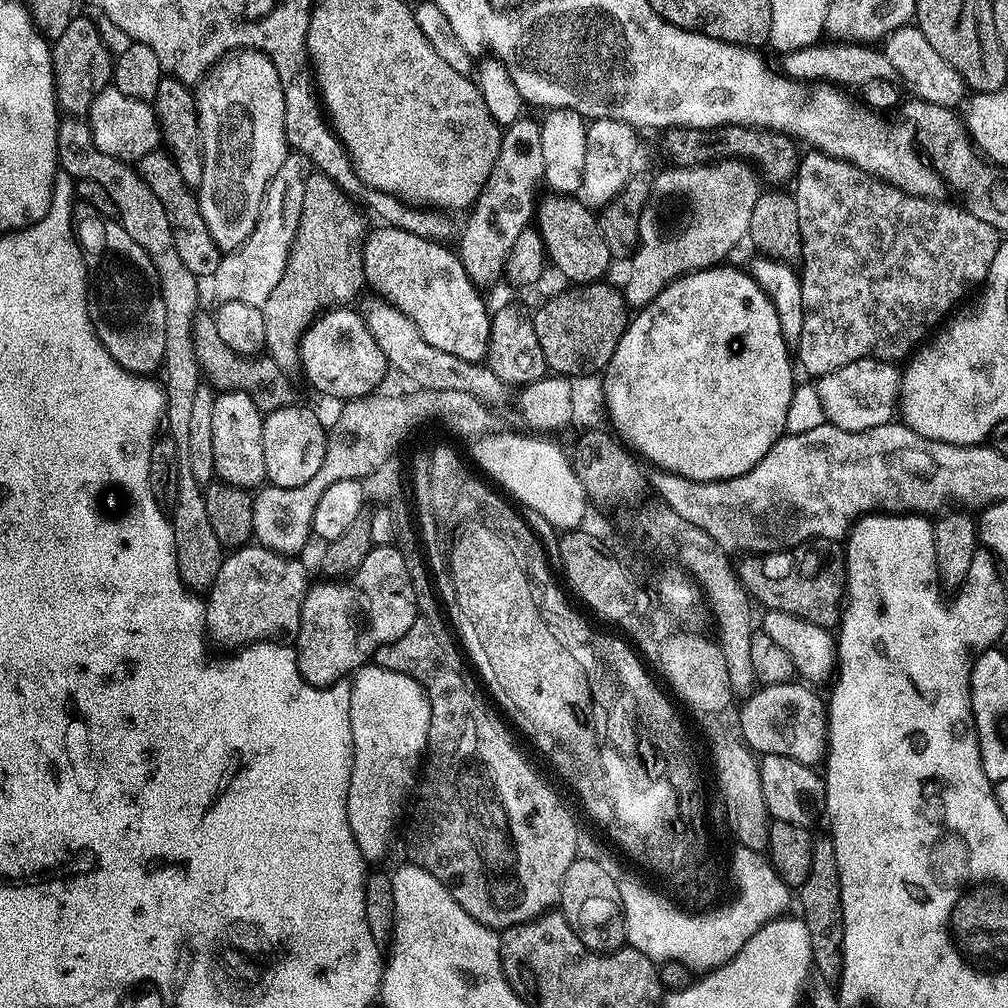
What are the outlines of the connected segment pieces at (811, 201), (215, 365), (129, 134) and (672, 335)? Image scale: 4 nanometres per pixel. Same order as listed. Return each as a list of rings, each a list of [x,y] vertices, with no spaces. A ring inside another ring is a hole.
[[[808,150],[799,157],[795,184],[798,226],[802,230],[802,263],[798,271],[802,306],[806,310],[798,364],[812,375],[809,377],[826,376],[867,356],[889,362],[911,357],[929,333],[957,307],[955,304],[971,288],[979,289],[988,277],[1001,233],[986,226],[986,222],[978,222],[959,203],[943,204],[940,198],[912,196],[848,160],[827,156],[819,150]]]
[[[204,318],[197,321],[196,353],[200,358],[200,366],[205,377],[211,380],[217,389],[225,392],[245,392],[258,406],[262,414],[281,412],[284,408],[291,408],[297,403],[296,388],[285,369],[278,366],[278,362],[271,356],[257,354],[255,356],[240,356],[222,338],[218,338],[218,328],[215,319]]]
[[[114,86],[104,88],[96,96],[86,119],[98,150],[110,154],[115,160],[139,162],[161,147],[162,129],[156,118],[156,109],[147,100],[126,98],[126,94]]]
[[[728,267],[703,268],[700,272],[679,276],[678,279],[666,285],[662,294],[658,294],[658,298],[651,300],[645,308],[639,309],[629,319],[628,328],[618,342],[618,350],[614,350],[614,358],[610,358],[608,367],[602,373],[604,403],[610,413],[610,420],[616,423],[615,431],[637,453],[640,451],[649,460],[649,465],[691,480],[729,480],[738,478],[754,466],[758,466],[758,462],[762,462],[762,458],[766,458],[768,451],[780,441],[781,436],[785,435],[786,410],[790,410],[790,398],[794,387],[794,379],[792,380],[794,360],[793,357],[792,360],[788,357],[790,345],[782,334],[782,326],[778,324],[778,310],[774,310],[762,286],[754,282],[754,278],[747,270],[743,267]]]

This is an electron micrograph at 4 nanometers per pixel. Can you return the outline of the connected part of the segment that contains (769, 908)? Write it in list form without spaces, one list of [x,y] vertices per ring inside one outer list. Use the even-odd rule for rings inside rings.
[[[748,849],[747,852],[740,852],[736,856],[736,884],[740,884],[740,893],[736,904],[728,904],[728,908],[720,908],[720,912],[712,912],[712,915],[706,915],[702,918],[689,918],[682,916],[678,911],[678,906],[656,890],[655,887],[647,888],[644,884],[639,884],[636,880],[619,881],[620,897],[622,898],[622,910],[624,911],[624,934],[627,943],[636,948],[642,954],[646,954],[651,960],[657,962],[665,960],[678,960],[685,963],[693,973],[703,974],[711,972],[712,969],[730,962],[754,934],[764,924],[772,920],[779,920],[785,915],[788,903],[793,903],[794,896],[787,884],[778,878],[778,874],[772,869],[772,864],[768,861],[764,852],[755,852]]]

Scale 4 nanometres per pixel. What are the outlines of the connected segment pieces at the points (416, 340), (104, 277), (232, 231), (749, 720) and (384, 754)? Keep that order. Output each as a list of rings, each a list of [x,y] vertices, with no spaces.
[[[374,294],[374,297],[366,299],[360,306],[360,313],[374,342],[378,344],[378,350],[382,350],[389,365],[402,370],[421,388],[468,391],[472,395],[483,397],[487,388],[497,387],[498,381],[491,368],[454,358],[454,354],[446,354],[446,350],[430,346],[430,342],[426,342],[426,338],[418,334],[418,326],[414,326],[414,322],[410,322],[406,314],[402,314],[402,310],[379,295]]]
[[[89,214],[78,224],[80,248],[88,267],[88,316],[102,346],[127,372],[141,374],[161,367],[166,354],[166,302],[160,275],[146,250],[119,222]]]
[[[241,50],[231,58],[225,59],[219,65],[215,76],[216,80],[209,79],[203,85],[204,93],[196,96],[204,147],[204,165],[198,199],[202,218],[206,218],[206,228],[210,230],[210,236],[221,250],[231,250],[242,246],[242,242],[250,238],[258,222],[258,214],[262,210],[266,186],[270,178],[278,174],[282,162],[286,162],[290,149],[284,133],[284,91],[280,86],[278,72],[274,70],[274,64],[268,56],[258,50]]]
[[[804,682],[791,684],[766,684],[757,687],[743,701],[740,708],[740,732],[745,744],[753,753],[760,756],[778,754],[786,758],[794,758],[809,766],[816,766],[823,761],[828,746],[828,709],[822,696],[811,692],[809,685]]]
[[[375,662],[359,669],[350,683],[352,773],[346,810],[358,850],[365,861],[372,862],[387,854],[400,811],[404,808],[404,799],[408,791],[410,796],[417,787],[418,761],[428,746],[430,702],[417,680],[401,672],[380,668]]]

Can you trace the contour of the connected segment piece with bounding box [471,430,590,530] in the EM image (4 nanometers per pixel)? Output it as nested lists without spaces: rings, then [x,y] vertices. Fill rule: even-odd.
[[[504,431],[485,436],[471,445],[472,456],[477,464],[475,467],[489,481],[497,480],[513,501],[521,500],[546,523],[553,524],[559,530],[579,529],[583,525],[580,523],[584,520],[584,511],[590,508],[590,501],[584,493],[573,461],[568,461],[567,454],[558,445],[551,444],[548,440],[539,440],[539,435],[519,436],[516,432]]]

